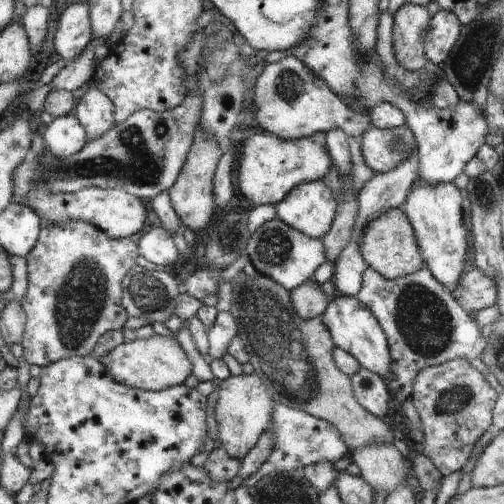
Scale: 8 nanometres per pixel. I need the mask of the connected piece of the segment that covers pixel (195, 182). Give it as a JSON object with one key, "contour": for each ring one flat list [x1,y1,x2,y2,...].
{"contour":[[197,126,186,165,183,167,182,173,179,174,178,181,169,191,171,202,179,218,185,224,185,227,191,229,194,233,201,230,209,222,209,218,213,214,213,208,215,208,214,193,211,190,214,184,211,184,211,178,214,178,217,160,221,160,219,156,221,156,221,152,219,152,219,146,215,142,215,138,211,138,211,134,203,132]]}

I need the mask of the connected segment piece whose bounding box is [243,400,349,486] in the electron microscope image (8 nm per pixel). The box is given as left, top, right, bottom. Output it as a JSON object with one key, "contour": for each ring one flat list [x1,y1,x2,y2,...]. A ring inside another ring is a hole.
{"contour":[[275,400,271,401,271,422,273,430,273,452,259,465,259,468,251,476,248,476,243,485,255,486,265,476,271,476,275,472,289,472,297,470,309,464,317,462,335,462,348,454,348,450,340,440,339,432,329,422,319,420,303,411,291,410]]}

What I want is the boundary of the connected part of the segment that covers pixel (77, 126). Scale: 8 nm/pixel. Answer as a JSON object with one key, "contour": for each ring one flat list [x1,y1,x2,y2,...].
{"contour":[[75,114,55,117,41,133,49,152,59,160,77,154,90,141,87,130]]}

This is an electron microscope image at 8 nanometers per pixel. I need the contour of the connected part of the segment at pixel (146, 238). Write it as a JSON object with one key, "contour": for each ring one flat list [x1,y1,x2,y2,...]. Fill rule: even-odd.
{"contour":[[152,227,138,240,140,254,156,266,171,266,179,260,180,250,174,236,165,228]]}

